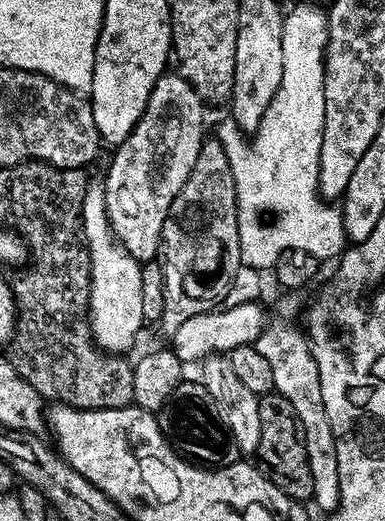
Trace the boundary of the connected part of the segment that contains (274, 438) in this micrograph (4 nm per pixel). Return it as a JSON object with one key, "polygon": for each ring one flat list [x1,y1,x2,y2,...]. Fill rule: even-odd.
{"polygon":[[276,392,260,395,261,439,255,454,261,457,260,465,270,481,283,493,302,504,308,503,313,496,315,480,311,476,311,464,307,456,306,435,297,418,295,408,286,398]]}

